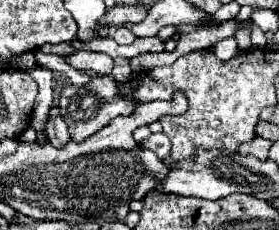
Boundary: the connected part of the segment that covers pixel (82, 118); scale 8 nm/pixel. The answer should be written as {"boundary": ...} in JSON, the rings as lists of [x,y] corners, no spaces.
{"boundary":[[[94,76],[94,80],[88,86],[66,86],[60,96],[60,116],[70,128],[70,138],[74,142],[82,142],[94,132],[98,132],[102,126],[110,124],[120,114],[130,114],[136,108],[134,100],[118,96],[118,82],[114,76]]]}

